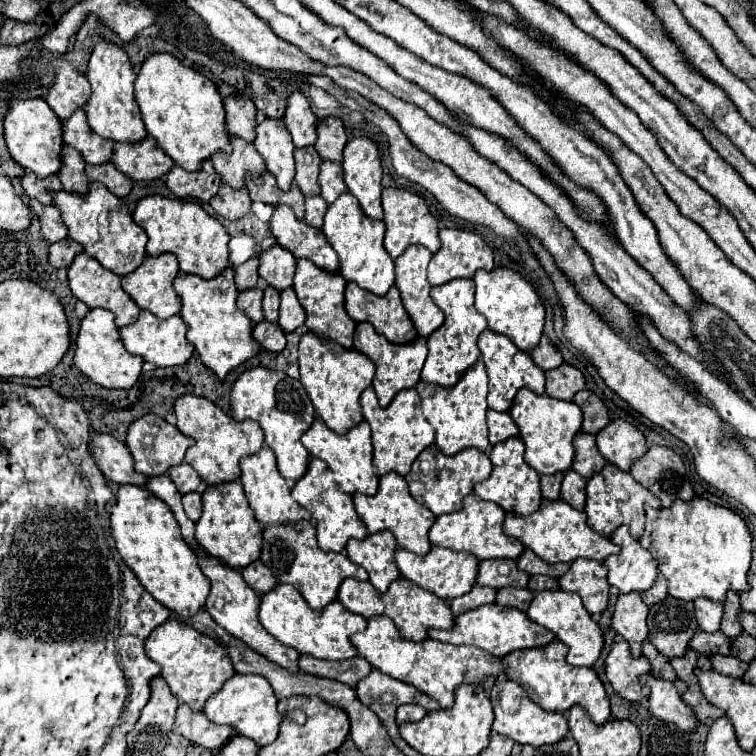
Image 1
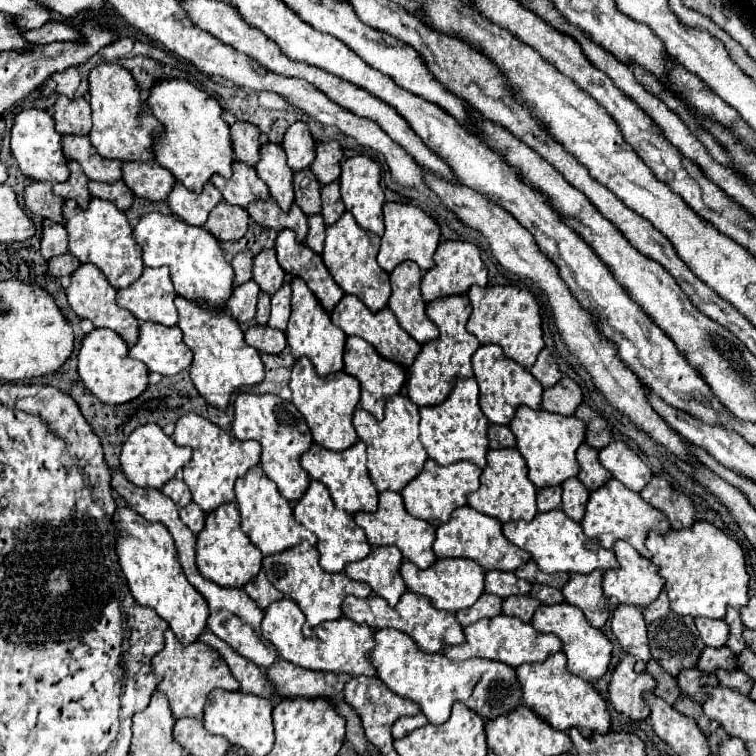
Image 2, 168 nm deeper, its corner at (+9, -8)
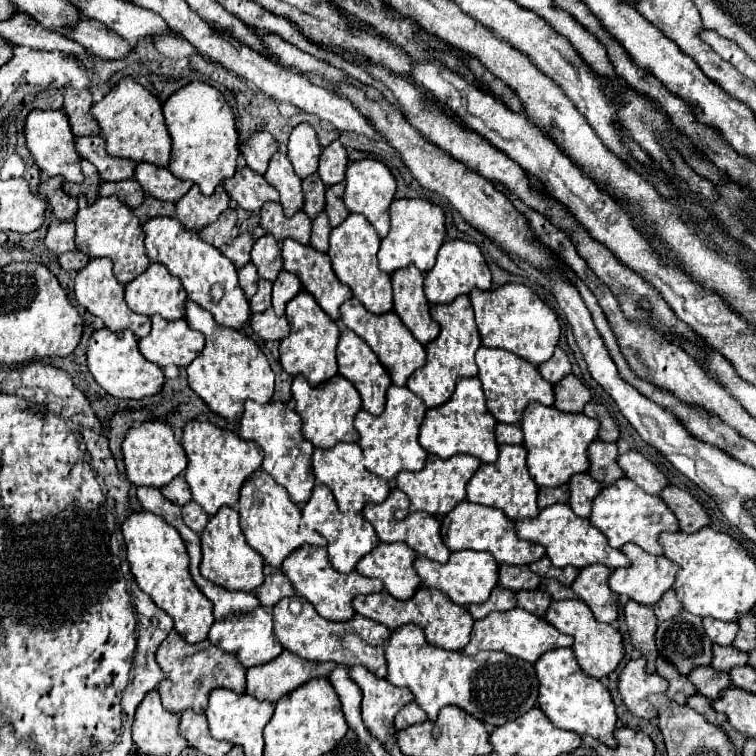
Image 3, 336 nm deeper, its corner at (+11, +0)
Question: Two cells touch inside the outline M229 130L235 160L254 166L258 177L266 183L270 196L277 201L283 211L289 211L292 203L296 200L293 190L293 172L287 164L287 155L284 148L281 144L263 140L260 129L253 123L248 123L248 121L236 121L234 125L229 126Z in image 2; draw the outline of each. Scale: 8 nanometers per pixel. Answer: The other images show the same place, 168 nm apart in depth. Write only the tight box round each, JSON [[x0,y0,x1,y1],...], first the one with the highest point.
[[229,120,263,166],[254,140,295,211]]

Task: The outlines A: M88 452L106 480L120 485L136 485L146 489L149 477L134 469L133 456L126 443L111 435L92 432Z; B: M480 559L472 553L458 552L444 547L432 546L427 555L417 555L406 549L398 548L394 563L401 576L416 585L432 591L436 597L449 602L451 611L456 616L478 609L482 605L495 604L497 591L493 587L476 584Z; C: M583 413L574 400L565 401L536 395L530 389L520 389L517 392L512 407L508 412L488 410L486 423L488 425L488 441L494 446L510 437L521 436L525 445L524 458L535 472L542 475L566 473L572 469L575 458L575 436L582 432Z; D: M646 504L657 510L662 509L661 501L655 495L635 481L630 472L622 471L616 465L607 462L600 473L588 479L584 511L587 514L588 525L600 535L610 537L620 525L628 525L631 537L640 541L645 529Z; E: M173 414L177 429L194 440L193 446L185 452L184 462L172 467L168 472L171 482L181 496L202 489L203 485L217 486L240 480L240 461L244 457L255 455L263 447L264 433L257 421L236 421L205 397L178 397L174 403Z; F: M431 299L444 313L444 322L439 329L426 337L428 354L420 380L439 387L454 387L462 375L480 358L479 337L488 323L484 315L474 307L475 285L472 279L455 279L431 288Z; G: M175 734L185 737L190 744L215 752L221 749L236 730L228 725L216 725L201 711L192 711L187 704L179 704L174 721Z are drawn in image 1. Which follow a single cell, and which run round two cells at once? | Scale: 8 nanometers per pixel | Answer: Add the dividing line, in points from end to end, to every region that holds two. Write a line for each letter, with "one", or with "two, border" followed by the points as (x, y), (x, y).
A: one
B: two, border (475, 583), (467, 592), (449, 602)
C: two, border (508, 411), (515, 423), (520, 435)
D: one
E: two, border (184, 462), (200, 476), (203, 484)
F: one
G: one

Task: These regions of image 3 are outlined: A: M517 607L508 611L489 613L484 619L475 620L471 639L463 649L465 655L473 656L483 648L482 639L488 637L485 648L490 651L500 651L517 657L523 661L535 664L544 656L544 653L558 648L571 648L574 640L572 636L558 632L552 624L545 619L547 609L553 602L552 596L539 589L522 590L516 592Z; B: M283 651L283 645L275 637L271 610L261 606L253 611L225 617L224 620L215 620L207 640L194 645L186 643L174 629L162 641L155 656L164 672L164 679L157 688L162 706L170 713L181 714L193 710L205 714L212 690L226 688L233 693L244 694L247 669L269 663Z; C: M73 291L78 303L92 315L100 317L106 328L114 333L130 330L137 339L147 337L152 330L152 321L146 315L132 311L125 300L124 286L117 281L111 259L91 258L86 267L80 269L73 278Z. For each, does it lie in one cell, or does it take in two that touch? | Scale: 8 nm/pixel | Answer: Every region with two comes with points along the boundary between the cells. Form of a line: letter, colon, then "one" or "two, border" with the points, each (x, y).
A: two, border (517, 607), (519, 606), (544, 618)
B: two, border (207, 640), (219, 648), (231, 652), (246, 669)
C: one

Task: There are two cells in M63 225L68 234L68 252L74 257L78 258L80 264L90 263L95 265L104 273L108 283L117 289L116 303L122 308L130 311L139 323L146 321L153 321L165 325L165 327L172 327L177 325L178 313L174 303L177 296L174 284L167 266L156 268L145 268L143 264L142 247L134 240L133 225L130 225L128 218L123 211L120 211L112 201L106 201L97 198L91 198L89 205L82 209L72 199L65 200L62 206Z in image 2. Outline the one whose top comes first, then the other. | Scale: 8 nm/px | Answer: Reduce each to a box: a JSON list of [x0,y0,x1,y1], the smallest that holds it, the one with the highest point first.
[[62,198,142,289],[116,266,178,327]]

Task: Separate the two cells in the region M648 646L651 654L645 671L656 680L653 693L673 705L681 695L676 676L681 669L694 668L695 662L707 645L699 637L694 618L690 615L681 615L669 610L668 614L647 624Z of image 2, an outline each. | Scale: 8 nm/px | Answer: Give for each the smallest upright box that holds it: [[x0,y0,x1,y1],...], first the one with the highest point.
[[647,610,707,676],[645,658,681,705]]

